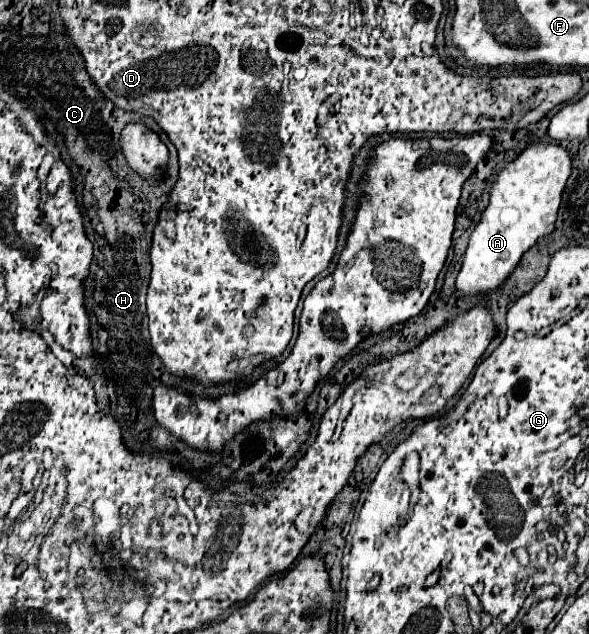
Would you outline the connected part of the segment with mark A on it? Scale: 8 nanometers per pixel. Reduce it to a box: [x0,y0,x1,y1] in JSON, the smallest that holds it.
[456,144,572,296]

